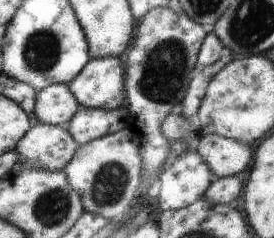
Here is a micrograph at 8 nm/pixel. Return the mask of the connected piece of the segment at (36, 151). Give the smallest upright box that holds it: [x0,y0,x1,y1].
[18,124,80,172]

